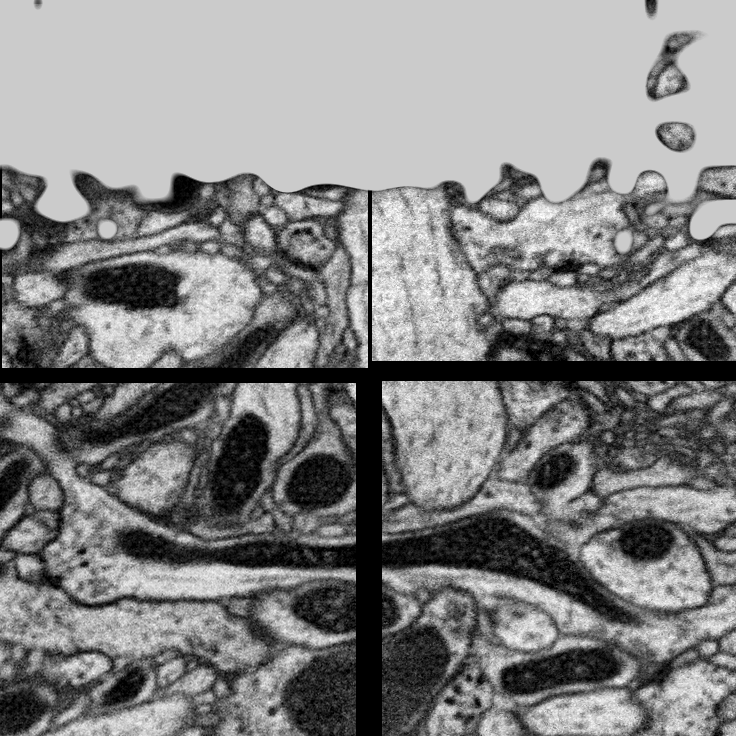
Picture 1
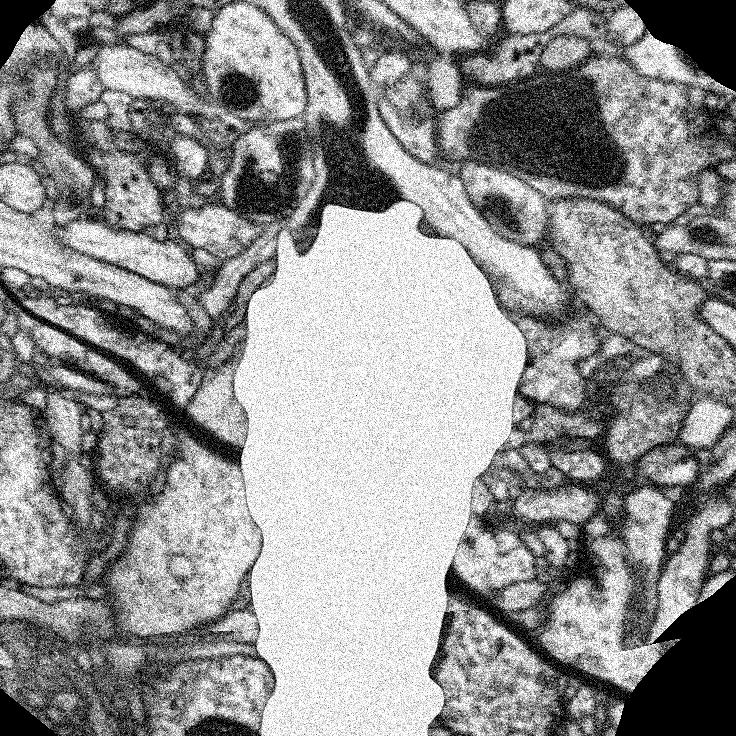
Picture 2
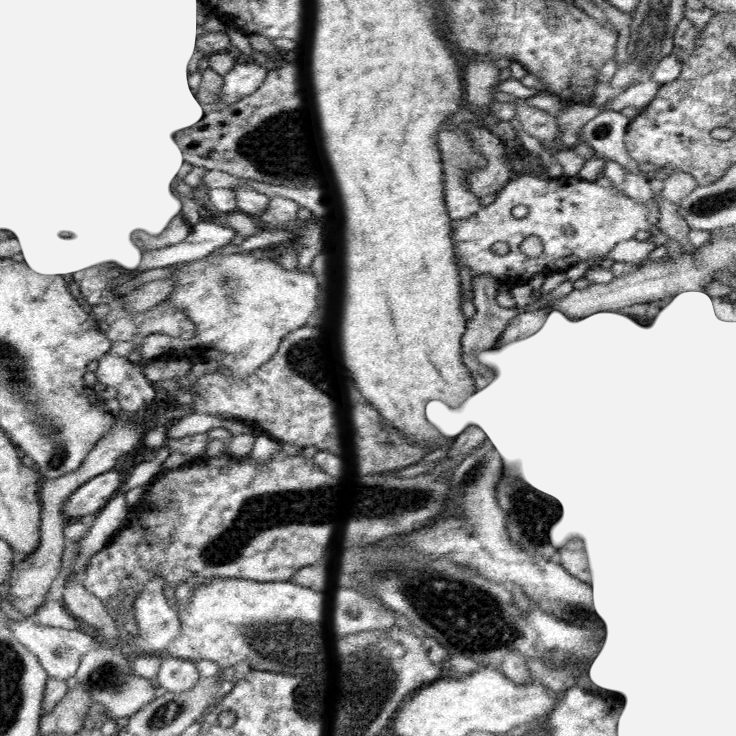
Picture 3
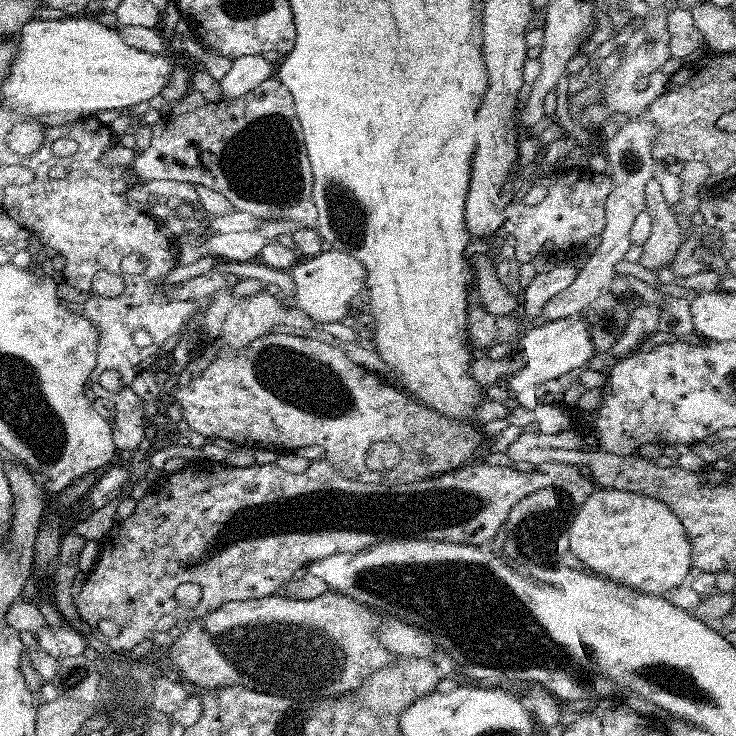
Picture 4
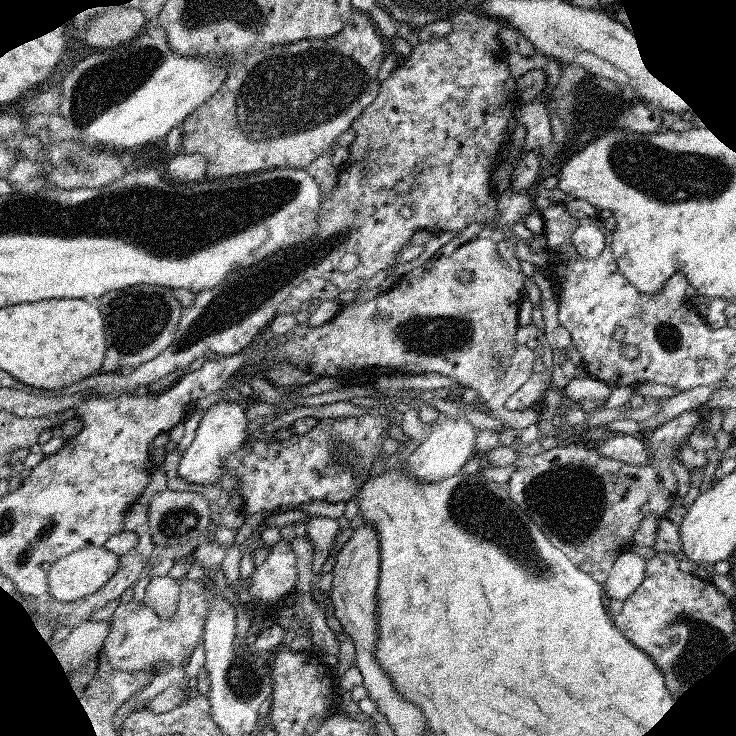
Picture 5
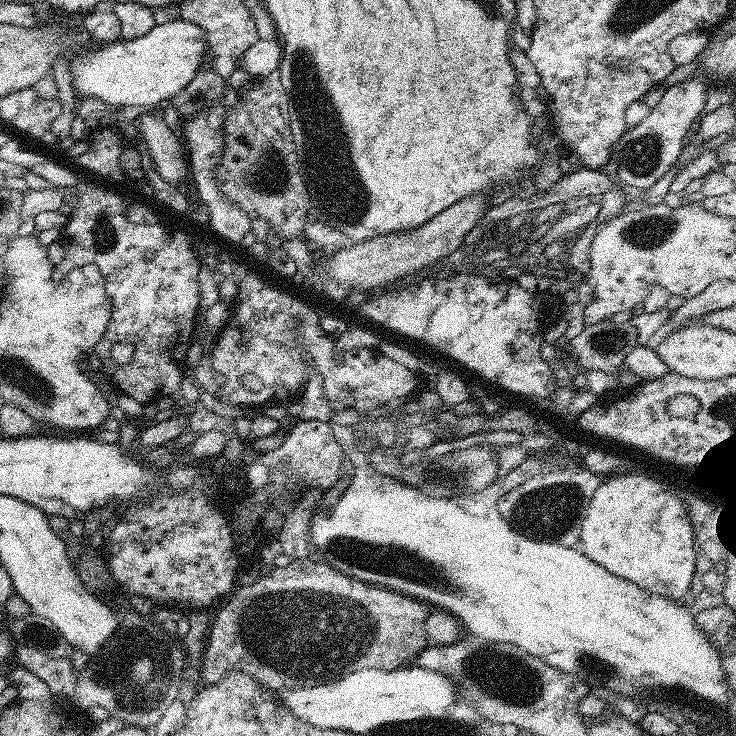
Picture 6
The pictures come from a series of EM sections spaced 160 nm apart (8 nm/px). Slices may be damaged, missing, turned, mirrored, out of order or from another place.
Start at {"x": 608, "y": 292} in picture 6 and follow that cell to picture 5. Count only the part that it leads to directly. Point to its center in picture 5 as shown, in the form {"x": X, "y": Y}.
{"x": 138, "y": 639}

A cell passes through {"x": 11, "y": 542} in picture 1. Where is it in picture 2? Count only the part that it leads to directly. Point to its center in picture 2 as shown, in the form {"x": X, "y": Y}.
{"x": 669, "y": 464}

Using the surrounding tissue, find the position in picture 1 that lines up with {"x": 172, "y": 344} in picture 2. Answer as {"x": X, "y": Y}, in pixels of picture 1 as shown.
{"x": 526, "y": 284}

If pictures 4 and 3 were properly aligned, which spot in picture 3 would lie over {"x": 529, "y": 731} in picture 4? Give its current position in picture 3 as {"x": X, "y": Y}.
{"x": 510, "y": 718}

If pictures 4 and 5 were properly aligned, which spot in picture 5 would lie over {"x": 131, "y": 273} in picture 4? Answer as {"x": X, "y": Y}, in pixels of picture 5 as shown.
{"x": 630, "y": 340}

